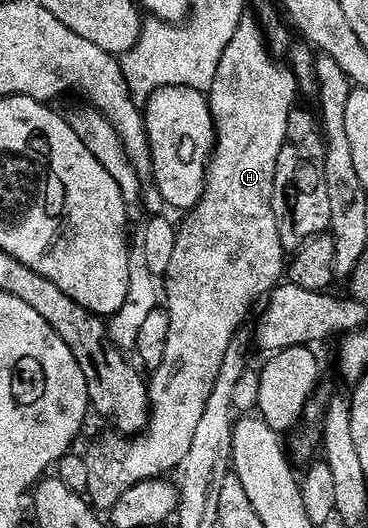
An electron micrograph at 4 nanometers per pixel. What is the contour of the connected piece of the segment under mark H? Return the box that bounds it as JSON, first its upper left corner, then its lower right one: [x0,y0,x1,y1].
[84,17,300,512]

